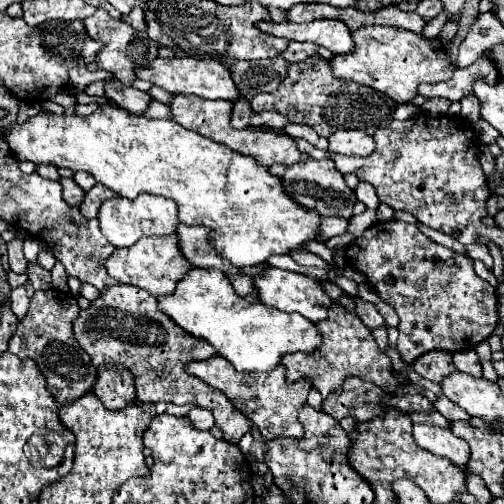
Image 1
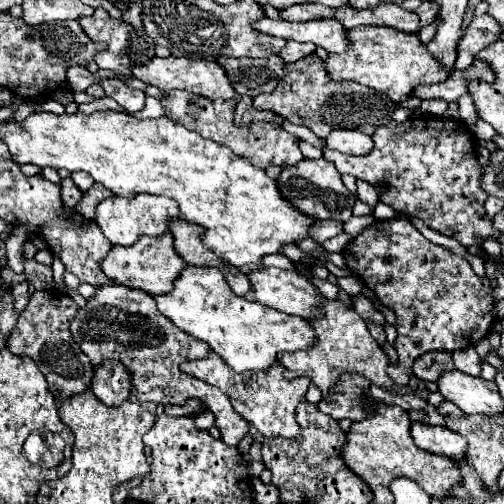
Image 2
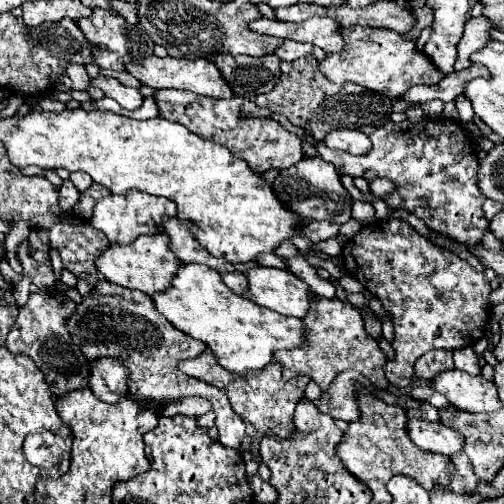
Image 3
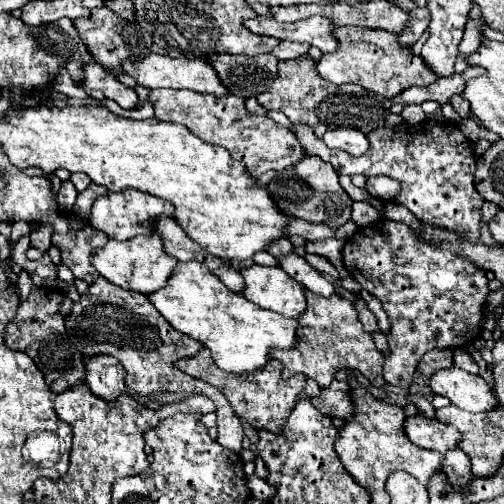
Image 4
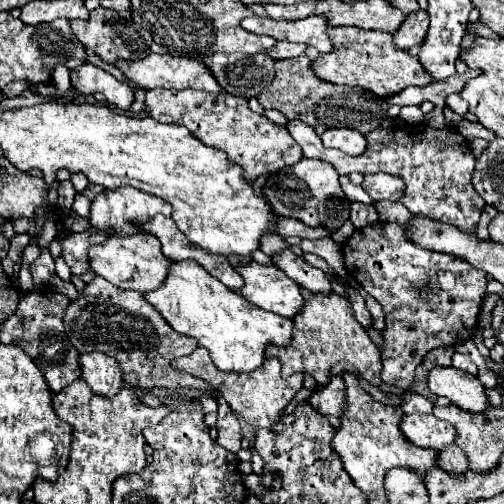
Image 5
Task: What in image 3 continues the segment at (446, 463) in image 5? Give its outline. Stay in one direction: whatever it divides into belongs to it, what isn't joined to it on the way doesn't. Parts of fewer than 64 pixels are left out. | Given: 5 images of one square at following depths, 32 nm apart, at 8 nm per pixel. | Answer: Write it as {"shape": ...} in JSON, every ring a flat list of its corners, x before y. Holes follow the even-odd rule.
{"shape":[[458,452,456,456,450,456,452,466,456,468,456,475,451,477,449,488,456,494,462,492,474,492,478,478,472,472,472,464,468,464,468,456,464,456,464,452]]}

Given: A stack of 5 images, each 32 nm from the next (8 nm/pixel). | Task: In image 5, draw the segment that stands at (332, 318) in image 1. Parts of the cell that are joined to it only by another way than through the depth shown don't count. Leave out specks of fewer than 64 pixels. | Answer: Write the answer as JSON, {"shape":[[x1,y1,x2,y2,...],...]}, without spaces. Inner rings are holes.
{"shape":[[300,288,304,296,304,308,292,318,294,320,294,336,288,348,268,348,268,358,278,358,282,362,282,376,288,378,294,372,308,372,314,376,318,384,328,384,328,372,332,364,348,362,352,364,364,380,380,380,382,360,380,350,370,340,366,330,356,322,350,302,336,292,330,294,314,294,306,288]]}

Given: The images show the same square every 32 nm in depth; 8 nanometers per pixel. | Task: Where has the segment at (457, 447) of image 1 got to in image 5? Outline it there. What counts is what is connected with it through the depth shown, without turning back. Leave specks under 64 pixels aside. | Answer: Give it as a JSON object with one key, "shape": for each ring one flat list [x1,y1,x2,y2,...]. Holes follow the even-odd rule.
{"shape":[[404,414,404,420,400,420,400,430,420,448,442,450,446,444,454,444,456,438,452,424,438,420,434,414]]}

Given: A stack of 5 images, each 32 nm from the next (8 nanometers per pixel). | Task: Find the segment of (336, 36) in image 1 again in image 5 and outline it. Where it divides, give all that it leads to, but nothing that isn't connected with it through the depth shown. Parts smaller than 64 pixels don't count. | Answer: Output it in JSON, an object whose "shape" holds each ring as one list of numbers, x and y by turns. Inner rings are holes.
{"shape":[[250,16,240,22,240,26,252,34,270,36,274,40,286,42,302,42,306,46,314,46,316,50,332,52,332,42,328,40,328,24,320,16,308,16,304,20,272,20,268,16,258,18]]}

